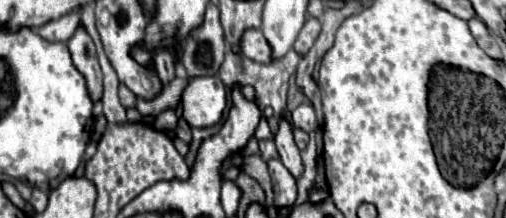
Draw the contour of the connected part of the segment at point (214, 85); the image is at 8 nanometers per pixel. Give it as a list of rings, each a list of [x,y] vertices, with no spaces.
[[[217,76],[193,78],[183,90],[181,102],[183,102],[183,118],[187,120],[189,126],[197,128],[215,126],[221,122],[227,106],[225,84]]]

